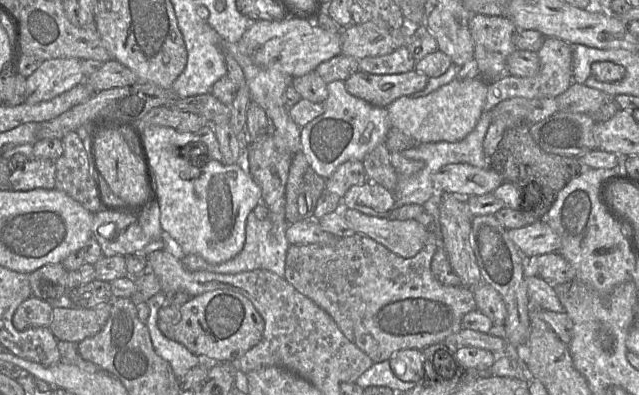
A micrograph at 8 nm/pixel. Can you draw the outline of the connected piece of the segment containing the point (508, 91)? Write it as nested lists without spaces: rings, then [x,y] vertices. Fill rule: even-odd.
[[[545,37],[537,54],[540,60],[540,68],[536,75],[531,77],[508,75],[488,84],[483,112],[491,111],[501,101],[514,97],[528,99],[556,98],[572,84],[573,55],[570,44],[556,37]]]

